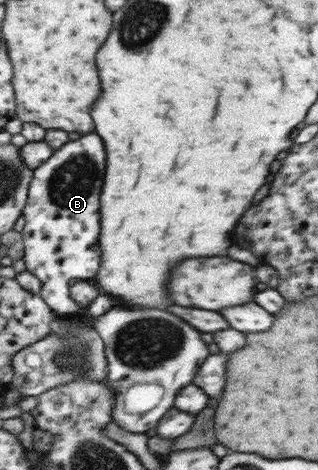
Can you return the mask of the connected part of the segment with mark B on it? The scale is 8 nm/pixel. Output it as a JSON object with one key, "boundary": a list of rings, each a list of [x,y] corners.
{"boundary":[[[98,133],[63,145],[35,169],[24,208],[26,269],[43,283],[41,296],[59,316],[71,316],[80,305],[71,297],[70,281],[90,280],[100,269],[101,197],[106,175],[106,145]]]}

